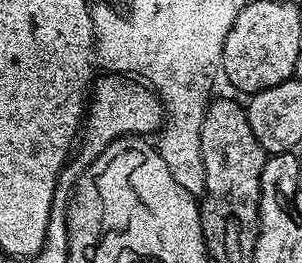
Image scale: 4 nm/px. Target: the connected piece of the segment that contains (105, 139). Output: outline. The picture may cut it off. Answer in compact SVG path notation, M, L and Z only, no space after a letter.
M106 72L103 75L103 78L102 75L95 77L94 85L90 87L84 125L80 131L80 148L75 149L68 159L69 166L79 175L117 138L153 135L162 129L164 121L162 102L145 82L122 73Z

